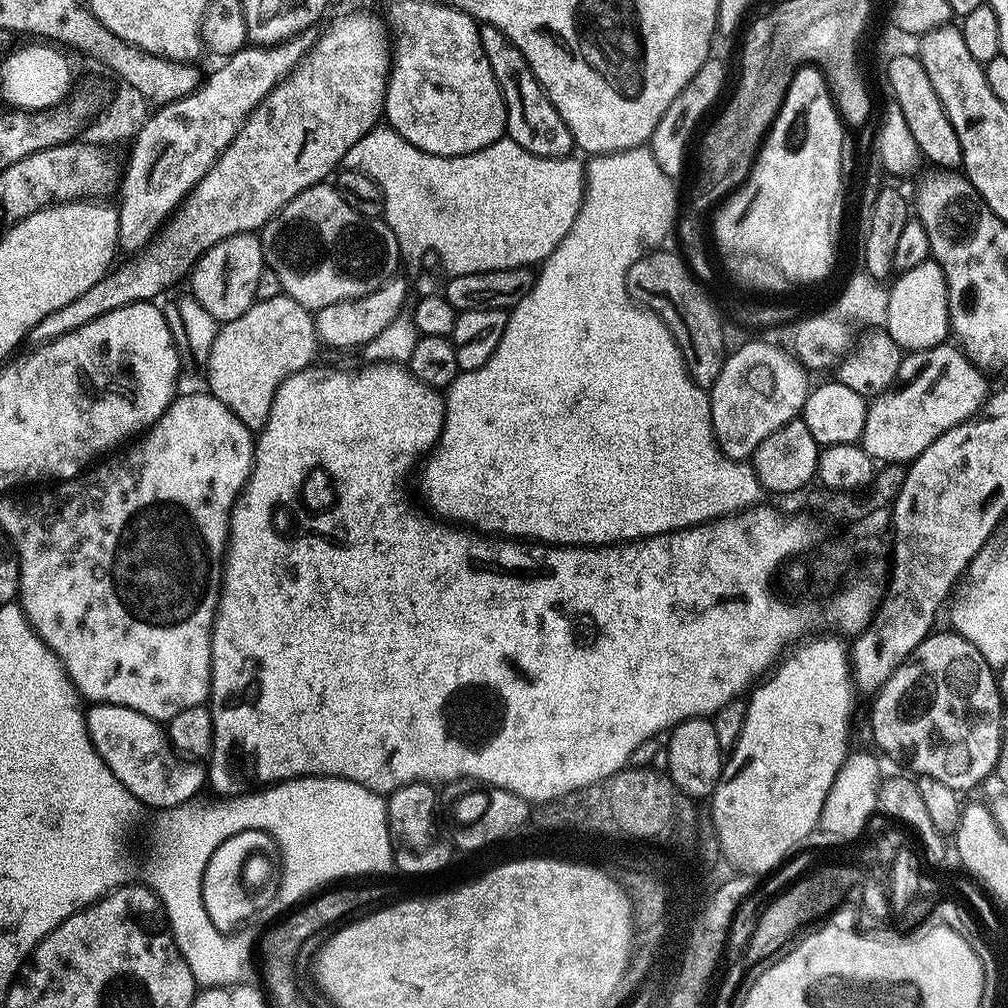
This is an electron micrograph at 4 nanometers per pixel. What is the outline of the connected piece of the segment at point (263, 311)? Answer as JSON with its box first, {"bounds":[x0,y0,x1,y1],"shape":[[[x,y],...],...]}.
{"bounds":[206,295,318,430],"shape":[[[278,295],[269,300],[257,299],[242,314],[233,320],[223,321],[219,325],[214,346],[208,351],[206,367],[208,367],[207,391],[222,406],[226,406],[234,415],[242,421],[249,430],[259,430],[263,428],[270,414],[270,406],[274,402],[274,394],[278,386],[296,372],[301,372],[304,368],[313,363],[316,356],[318,341],[314,325],[314,316],[309,309],[303,308],[298,302],[294,302],[286,295]]]}

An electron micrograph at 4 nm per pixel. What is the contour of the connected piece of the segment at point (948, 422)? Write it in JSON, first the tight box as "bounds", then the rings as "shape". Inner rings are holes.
{"bounds":[859,343,990,462],"shape":[[[951,343],[909,351],[900,361],[895,383],[868,404],[859,443],[876,462],[915,460],[926,446],[946,434],[946,430],[964,423],[983,409],[990,395],[990,387],[984,379],[985,373]]]}

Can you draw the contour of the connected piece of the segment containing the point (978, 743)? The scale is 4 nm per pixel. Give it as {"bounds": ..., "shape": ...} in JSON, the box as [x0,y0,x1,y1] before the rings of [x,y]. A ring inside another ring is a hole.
{"bounds":[872,631,1002,790],"shape":[[[937,631],[930,634],[912,651],[911,658],[904,661],[898,666],[898,670],[894,670],[894,674],[884,683],[884,687],[876,693],[872,704],[872,736],[876,739],[876,744],[889,756],[892,760],[897,760],[900,764],[905,764],[909,773],[915,774],[917,777],[929,776],[938,782],[942,782],[942,786],[950,786],[957,790],[963,788],[972,788],[983,785],[986,777],[993,775],[996,770],[996,759],[1000,753],[1000,725],[1002,717],[1000,717],[1000,703],[1002,697],[1000,695],[1000,686],[998,683],[997,673],[994,671],[993,665],[988,663],[983,651],[974,647],[967,638],[957,634],[955,631],[948,632]]]}

